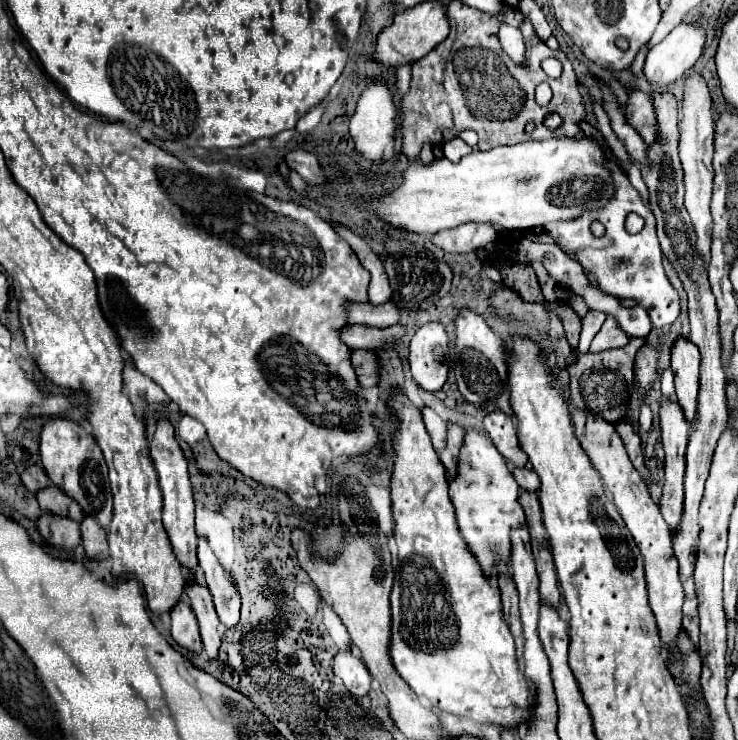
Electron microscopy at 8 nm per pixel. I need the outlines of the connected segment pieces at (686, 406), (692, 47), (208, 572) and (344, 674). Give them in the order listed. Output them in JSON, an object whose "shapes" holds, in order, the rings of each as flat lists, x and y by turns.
{"shapes":[[[677,339,671,351,671,369,675,375,677,401,683,407,685,419,697,419,697,393,699,393,699,349,689,339]],[[681,21,661,43,653,45,651,51,647,53,645,67,643,67,643,73,645,73,647,81,657,89,665,89,673,81,687,75,693,69,695,61,701,57,705,41,707,41,707,33,697,21]],[[199,537,199,567,203,571,205,583,213,595,213,603,219,615,219,621,225,625,225,629,231,629,239,623,239,593,235,583,231,583,221,567,221,563,217,561,217,557,213,555,209,543,205,537]],[[337,653,333,659,333,673,343,681,349,693,365,697,371,689,371,675,363,661,353,653]]]}

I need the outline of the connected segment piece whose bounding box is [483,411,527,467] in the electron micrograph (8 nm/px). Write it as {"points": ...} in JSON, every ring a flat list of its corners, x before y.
{"points":[[493,411,493,413,485,415,483,427,489,433,491,441,495,443,497,451,507,461,511,461,515,467,525,467,527,465,527,455,519,447,519,441,517,441,517,423,515,423,513,417,509,417,501,411]]}

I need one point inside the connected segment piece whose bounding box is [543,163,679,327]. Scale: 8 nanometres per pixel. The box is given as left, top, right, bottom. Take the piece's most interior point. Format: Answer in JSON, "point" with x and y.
{"point":[623,265]}

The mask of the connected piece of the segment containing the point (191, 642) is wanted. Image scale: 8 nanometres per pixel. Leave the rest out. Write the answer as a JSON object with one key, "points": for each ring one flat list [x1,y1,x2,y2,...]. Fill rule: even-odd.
{"points":[[177,603,171,611,171,637,185,649,193,653,201,653,201,637,199,637,199,625,195,619,195,613,189,605]]}

